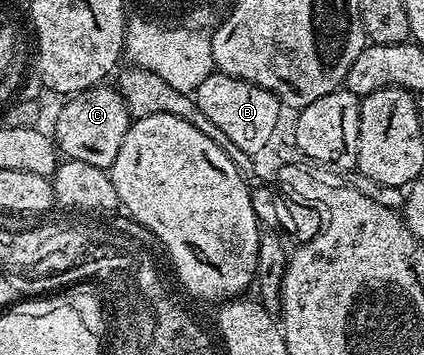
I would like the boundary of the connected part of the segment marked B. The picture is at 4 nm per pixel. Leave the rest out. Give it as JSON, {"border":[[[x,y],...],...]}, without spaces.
{"border":[[[214,72],[199,84],[195,99],[207,119],[211,120],[228,139],[243,152],[257,156],[261,149],[273,138],[277,130],[277,121],[281,118],[281,101],[267,88],[259,88],[247,80]]]}

